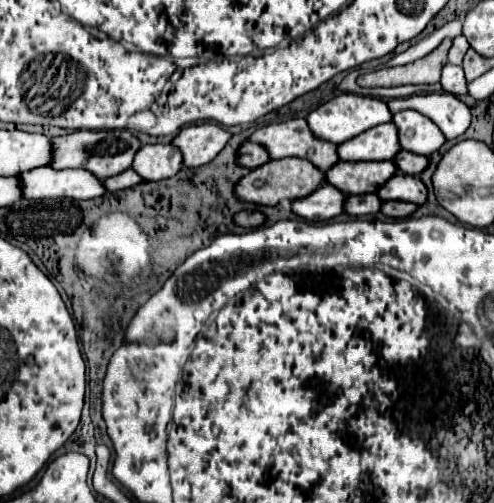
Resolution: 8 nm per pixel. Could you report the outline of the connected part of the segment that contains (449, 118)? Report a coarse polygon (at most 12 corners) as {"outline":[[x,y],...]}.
{"outline":[[449,93],[387,101],[391,113],[415,109],[447,139],[463,135],[469,107]]}

